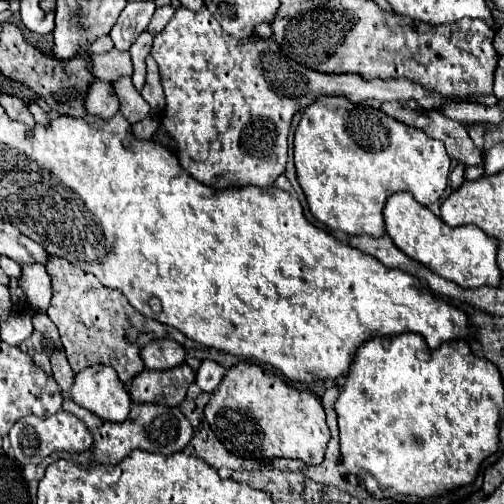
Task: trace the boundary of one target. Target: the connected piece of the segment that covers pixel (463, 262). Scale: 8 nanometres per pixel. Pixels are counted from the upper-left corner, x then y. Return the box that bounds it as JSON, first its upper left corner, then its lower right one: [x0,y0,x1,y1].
[383,192,501,286]

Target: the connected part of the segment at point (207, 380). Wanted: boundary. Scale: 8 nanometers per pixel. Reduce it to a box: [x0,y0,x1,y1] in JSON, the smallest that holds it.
[195,360,225,392]

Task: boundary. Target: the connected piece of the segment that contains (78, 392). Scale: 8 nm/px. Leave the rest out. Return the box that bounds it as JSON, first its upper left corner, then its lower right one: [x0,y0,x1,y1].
[71,364,131,422]

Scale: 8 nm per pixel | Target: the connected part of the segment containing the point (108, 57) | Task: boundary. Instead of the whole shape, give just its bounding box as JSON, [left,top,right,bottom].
[89,50,133,82]

